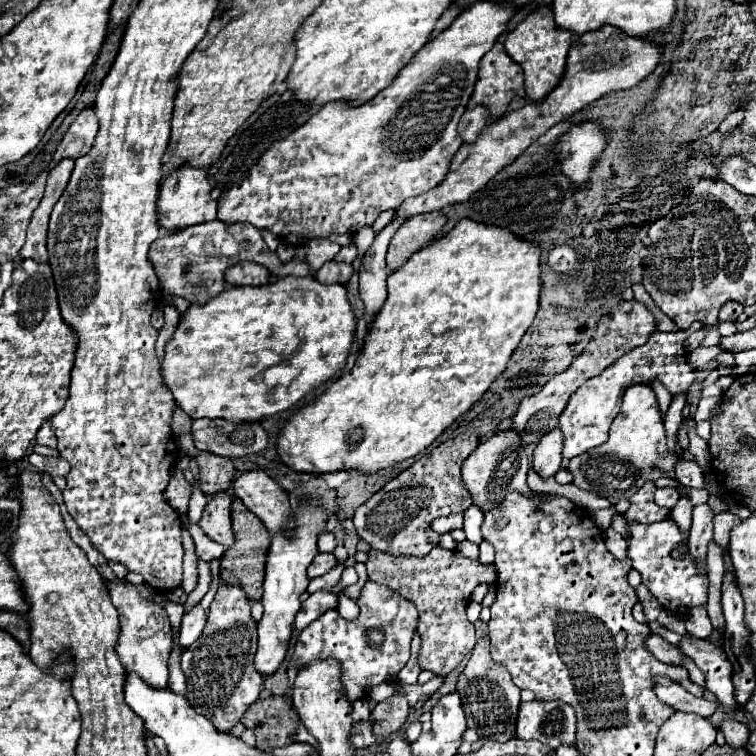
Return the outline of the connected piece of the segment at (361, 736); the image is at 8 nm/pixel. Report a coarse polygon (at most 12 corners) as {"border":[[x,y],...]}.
{"border":[[371,719],[355,723],[351,741],[357,749],[377,741],[371,733]]}

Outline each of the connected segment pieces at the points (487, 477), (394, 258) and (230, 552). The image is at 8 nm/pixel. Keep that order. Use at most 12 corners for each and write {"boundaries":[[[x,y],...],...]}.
{"boundaries":[[[497,431],[465,459],[463,483],[479,509],[509,491],[531,495],[515,431]],[[443,213],[407,219],[387,251],[397,271],[415,251],[429,245],[447,223]],[[237,497],[221,579],[261,599],[271,535]]]}

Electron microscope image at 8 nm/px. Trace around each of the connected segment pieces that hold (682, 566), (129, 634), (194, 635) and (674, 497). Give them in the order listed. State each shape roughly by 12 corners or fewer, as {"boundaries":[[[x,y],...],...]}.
{"boundaries":[[[673,519],[629,525],[629,559],[671,613],[707,603],[707,575],[669,553]],[[107,583],[127,673],[169,687],[173,631],[137,587]],[[195,605],[183,615],[179,643],[189,647],[205,627],[205,611]],[[663,487],[655,491],[661,507],[673,509],[679,501],[677,489]]]}

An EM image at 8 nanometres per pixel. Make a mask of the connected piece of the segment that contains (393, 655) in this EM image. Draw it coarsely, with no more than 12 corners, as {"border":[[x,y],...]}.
{"border":[[367,581],[357,621],[337,609],[303,629],[291,661],[341,663],[367,699],[409,661],[417,609]]}

